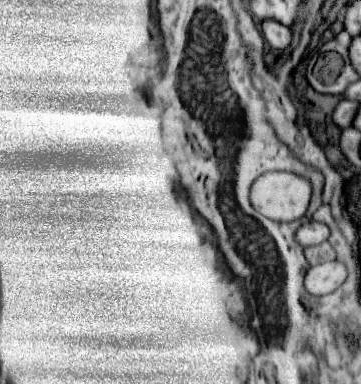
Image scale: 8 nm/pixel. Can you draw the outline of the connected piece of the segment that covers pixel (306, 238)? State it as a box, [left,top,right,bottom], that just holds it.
[295,222,329,248]

